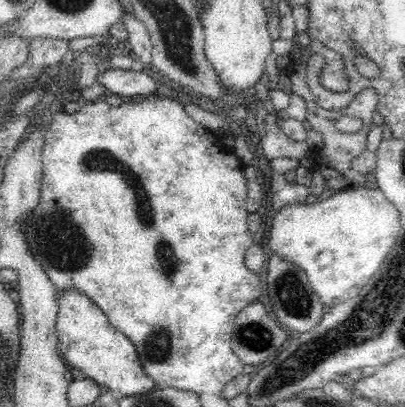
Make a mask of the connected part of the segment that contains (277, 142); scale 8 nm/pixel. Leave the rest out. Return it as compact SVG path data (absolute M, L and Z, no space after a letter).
M275 112L265 114L265 126L267 133L259 141L259 146L263 149L263 155L268 164L274 158L295 158L300 161L304 156L311 154L305 140L293 140L285 134L275 119Z

